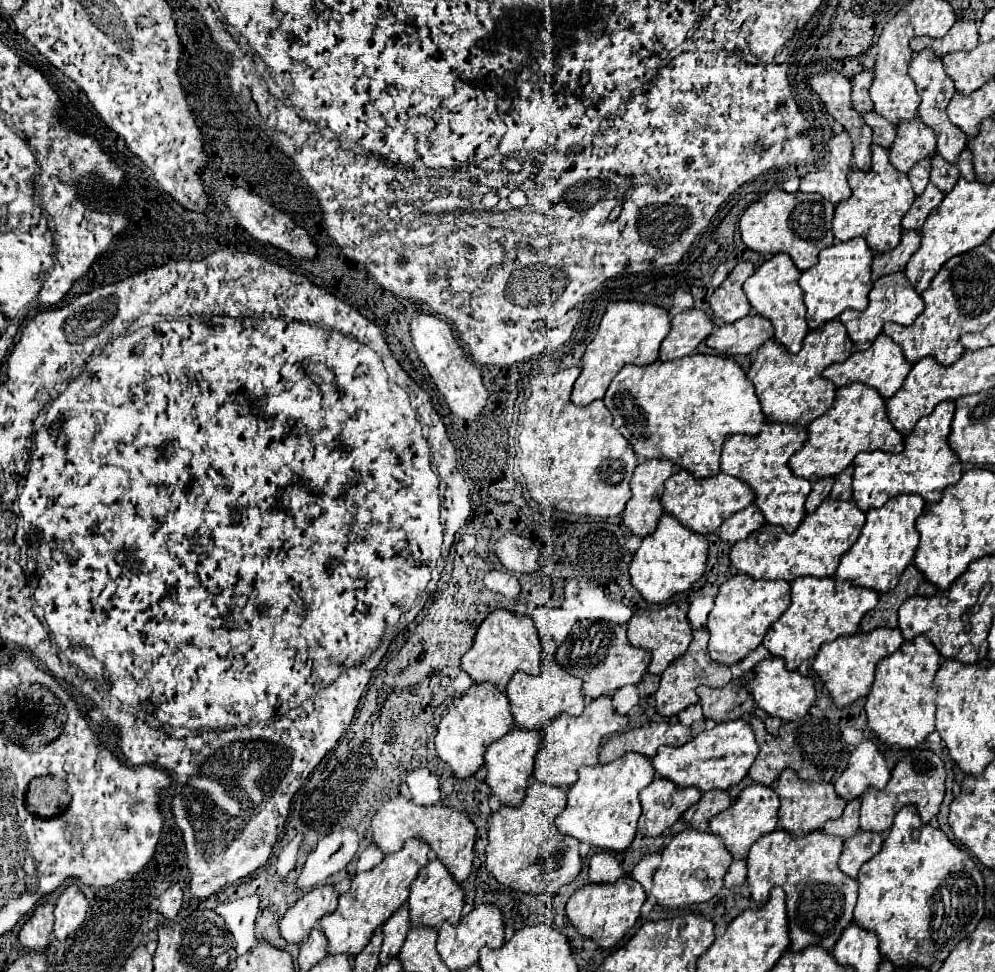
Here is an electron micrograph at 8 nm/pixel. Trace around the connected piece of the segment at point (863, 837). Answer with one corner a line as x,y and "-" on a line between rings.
858,831
858,835
854,839
846,839
844,841
844,851
840,855
840,869
856,879
860,867
870,861
882,847
884,837
878,833
868,833
868,831

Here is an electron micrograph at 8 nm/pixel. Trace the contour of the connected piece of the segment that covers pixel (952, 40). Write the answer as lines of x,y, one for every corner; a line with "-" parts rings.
956,21
954,27
942,39
922,39
914,37
910,41
912,53
920,53
922,49
932,49
936,57
944,57
954,51
972,51
978,45
978,29
974,21

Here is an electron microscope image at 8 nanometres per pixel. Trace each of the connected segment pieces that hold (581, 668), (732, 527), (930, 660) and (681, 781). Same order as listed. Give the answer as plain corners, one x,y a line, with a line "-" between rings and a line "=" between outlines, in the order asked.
580,621
556,649
556,663
570,675
582,679
582,695
598,699
624,685
636,685
648,669
650,651
632,647
626,639
626,629
610,621
=
752,503
746,509
742,509
736,515
732,515
730,519
726,519
722,523
722,527
718,529
718,535
720,535
722,541
734,545
734,543
746,539
748,535
752,535
754,531
758,531
764,523
766,523
764,521
764,515
=
926,637
904,643
894,655
882,659
876,667
876,679
872,691
866,697
866,717
870,731
888,747
914,749
924,743
934,731
936,715
936,685
934,675
940,669
942,657
934,651
934,645
=
736,719
736,721
718,723
716,727
702,731
684,747
662,747
658,755
652,759
652,765
660,773
660,777
670,779
680,789
696,787
702,793
712,789
728,791
746,777
756,755
758,755
758,745
752,727
746,721

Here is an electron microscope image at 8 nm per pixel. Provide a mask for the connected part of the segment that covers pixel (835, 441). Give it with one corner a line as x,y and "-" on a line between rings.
850,383
836,389
836,399
826,415
808,425
808,437
802,449
788,461
796,477
818,481
824,477
840,475
860,451
888,451
900,453
904,449
904,437
892,427
886,415
884,399
862,383

